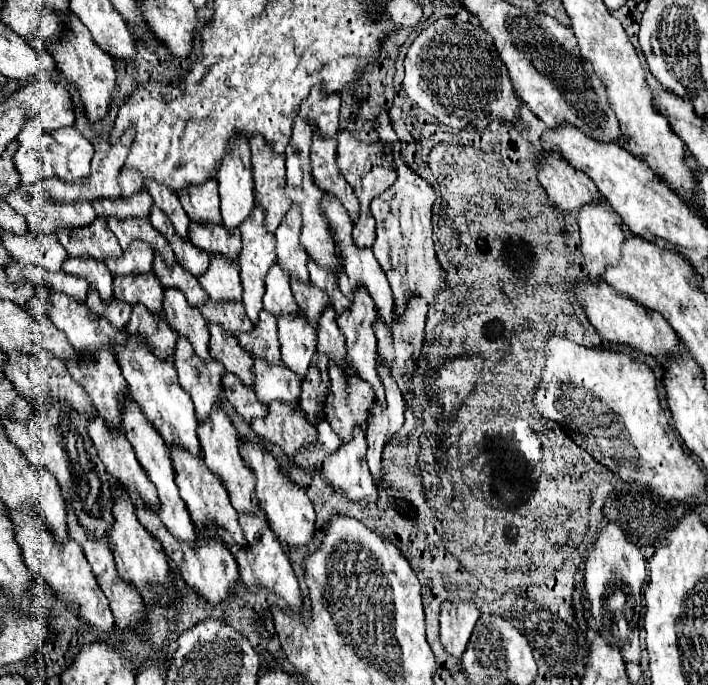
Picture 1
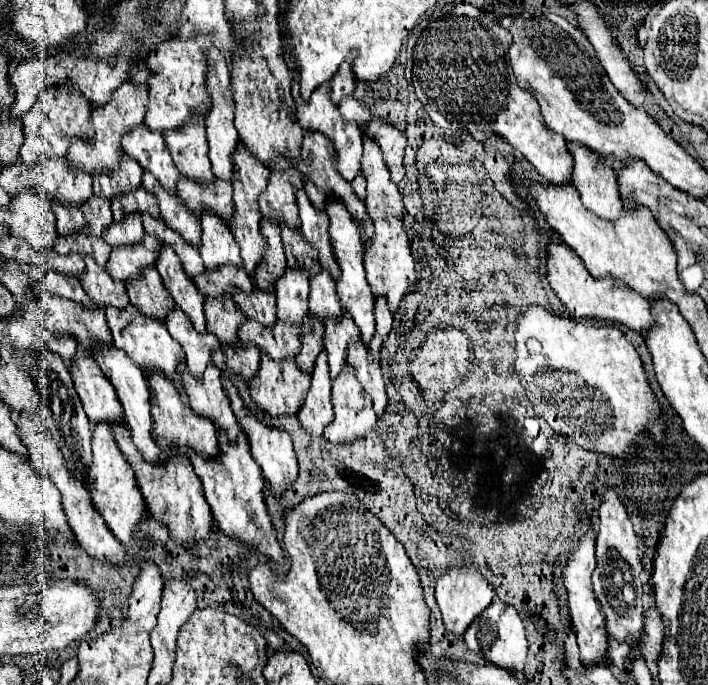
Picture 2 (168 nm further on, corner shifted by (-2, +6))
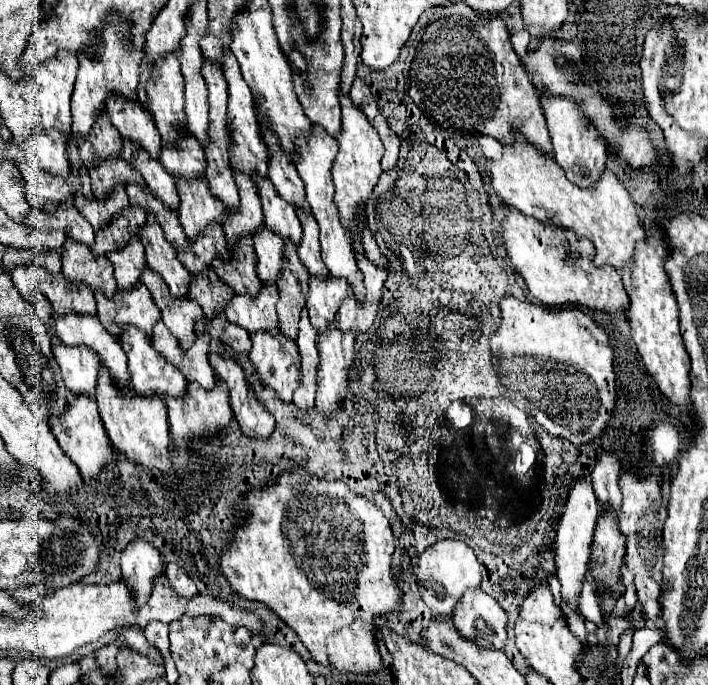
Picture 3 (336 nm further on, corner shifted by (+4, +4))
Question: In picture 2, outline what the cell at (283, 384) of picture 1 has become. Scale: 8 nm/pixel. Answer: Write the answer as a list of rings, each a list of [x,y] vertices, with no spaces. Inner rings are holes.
[[[247,319],[239,327],[239,339],[243,343],[255,343],[261,351],[265,351],[273,359],[295,357],[299,353],[299,331],[291,327],[291,323],[275,321],[273,327],[263,327],[255,319]]]

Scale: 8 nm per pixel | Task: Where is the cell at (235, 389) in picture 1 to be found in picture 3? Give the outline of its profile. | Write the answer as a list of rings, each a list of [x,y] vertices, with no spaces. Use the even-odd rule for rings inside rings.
[[[225,323],[223,325],[223,333],[225,333],[225,339],[229,339],[229,345],[235,353],[239,355],[247,355],[249,349],[251,349],[251,337],[245,329],[233,325],[233,323]]]

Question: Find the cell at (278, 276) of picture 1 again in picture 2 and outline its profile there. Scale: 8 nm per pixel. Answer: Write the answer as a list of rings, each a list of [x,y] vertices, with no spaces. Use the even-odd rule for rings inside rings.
[[[261,219],[261,231],[267,239],[267,251],[259,261],[259,267],[249,275],[253,285],[267,291],[275,287],[275,279],[285,271],[285,251],[281,243],[281,227],[275,227],[271,219]]]

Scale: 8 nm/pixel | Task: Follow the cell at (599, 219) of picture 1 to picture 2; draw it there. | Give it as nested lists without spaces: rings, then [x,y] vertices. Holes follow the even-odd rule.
[[[567,141],[567,149],[573,155],[573,175],[571,175],[571,183],[577,187],[583,205],[609,221],[615,221],[619,217],[619,213],[623,211],[623,201],[621,201],[621,193],[619,193],[619,183],[617,183],[617,175],[613,171],[613,165],[609,161],[605,161],[603,157],[599,157],[595,151],[591,151],[589,147],[583,147],[581,143],[571,143]]]

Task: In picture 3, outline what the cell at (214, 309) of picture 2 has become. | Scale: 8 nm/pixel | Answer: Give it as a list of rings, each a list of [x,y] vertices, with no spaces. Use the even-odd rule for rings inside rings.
[[[207,269],[205,273],[193,277],[187,297],[201,305],[207,319],[213,319],[225,313],[225,307],[235,293],[213,273],[213,269]]]

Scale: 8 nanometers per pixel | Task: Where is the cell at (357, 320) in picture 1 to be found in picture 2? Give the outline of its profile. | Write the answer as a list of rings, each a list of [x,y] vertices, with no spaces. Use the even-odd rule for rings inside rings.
[[[331,199],[331,203],[327,203],[327,215],[329,215],[329,237],[333,243],[333,255],[339,263],[341,269],[341,279],[337,281],[337,293],[341,299],[341,307],[355,319],[363,343],[369,343],[373,333],[375,333],[375,317],[373,317],[373,295],[371,289],[367,287],[367,279],[365,279],[365,267],[363,267],[363,247],[359,241],[359,229],[353,223],[351,215],[347,213],[347,209],[343,207],[343,203],[339,203],[339,199]]]

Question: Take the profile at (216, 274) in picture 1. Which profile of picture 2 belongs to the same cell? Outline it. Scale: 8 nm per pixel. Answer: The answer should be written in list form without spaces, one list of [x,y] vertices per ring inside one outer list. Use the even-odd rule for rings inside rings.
[[[201,215],[201,247],[199,253],[205,261],[207,269],[217,269],[219,265],[237,265],[243,267],[239,245],[235,243],[235,235],[219,215]]]

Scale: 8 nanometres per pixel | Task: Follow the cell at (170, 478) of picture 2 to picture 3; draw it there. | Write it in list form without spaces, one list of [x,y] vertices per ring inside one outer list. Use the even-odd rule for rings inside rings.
[[[101,367],[101,379],[97,383],[97,405],[99,413],[105,425],[105,431],[109,433],[109,439],[113,441],[113,447],[125,455],[127,461],[133,465],[145,467],[149,473],[169,473],[171,469],[171,439],[169,439],[169,421],[167,421],[167,407],[161,401],[161,397],[137,397],[133,391],[119,393],[113,387],[113,379],[109,377],[109,371]]]

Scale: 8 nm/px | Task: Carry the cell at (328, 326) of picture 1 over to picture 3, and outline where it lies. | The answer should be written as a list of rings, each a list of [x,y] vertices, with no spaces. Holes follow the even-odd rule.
[[[297,209],[297,213],[299,213],[301,225],[303,225],[303,241],[297,249],[299,259],[307,267],[309,275],[325,281],[329,277],[329,269],[325,269],[325,263],[321,259],[321,247],[319,247],[319,237],[317,237],[317,221],[311,215],[301,213],[299,209]]]

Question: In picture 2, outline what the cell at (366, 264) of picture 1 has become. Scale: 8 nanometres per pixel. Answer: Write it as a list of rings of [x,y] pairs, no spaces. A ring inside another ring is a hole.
[[[305,131],[303,135],[303,147],[301,147],[301,155],[299,159],[295,159],[295,169],[299,169],[301,175],[307,175],[307,179],[303,179],[303,189],[307,191],[307,197],[311,199],[311,203],[317,209],[325,209],[325,191],[335,193],[337,197],[341,197],[341,201],[345,203],[347,211],[359,219],[363,219],[363,229],[367,235],[373,233],[371,229],[371,219],[365,213],[363,203],[359,201],[359,197],[355,195],[353,187],[349,181],[345,181],[339,171],[335,171],[335,163],[331,163],[331,143],[327,143],[325,135],[319,135],[319,131]]]

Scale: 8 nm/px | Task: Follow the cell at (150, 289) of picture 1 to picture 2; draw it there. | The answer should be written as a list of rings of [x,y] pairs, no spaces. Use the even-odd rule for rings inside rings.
[[[147,235],[147,239],[139,243],[139,247],[119,247],[119,251],[113,249],[105,269],[113,279],[119,281],[137,277],[145,267],[155,265],[159,257],[159,249],[161,249],[159,239]]]

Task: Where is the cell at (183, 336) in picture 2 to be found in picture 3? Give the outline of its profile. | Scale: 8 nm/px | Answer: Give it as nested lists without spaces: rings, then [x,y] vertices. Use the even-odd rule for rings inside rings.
[[[149,267],[141,275],[141,283],[151,291],[155,305],[161,309],[163,323],[177,337],[179,347],[183,351],[191,349],[195,339],[197,339],[195,325],[197,325],[197,321],[201,321],[205,317],[201,313],[201,307],[193,305],[193,301],[189,301],[189,299],[181,299],[181,301],[173,299],[169,295],[165,281],[155,271],[151,271]]]

